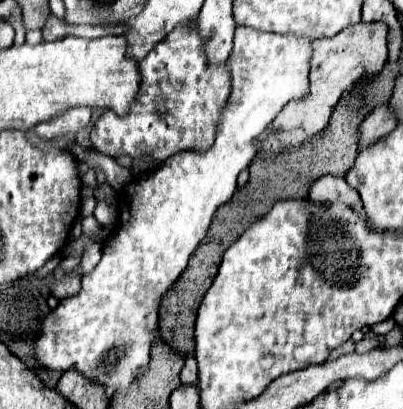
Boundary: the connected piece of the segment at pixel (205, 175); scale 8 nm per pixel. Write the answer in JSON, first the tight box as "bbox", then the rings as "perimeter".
{"bbox":[36,28,312,392],"perimeter":[[[236,28],[234,50],[228,66],[232,70],[232,94],[228,106],[222,112],[216,142],[204,154],[178,152],[152,174],[134,180],[128,188],[128,204],[120,212],[126,216],[120,228],[106,240],[102,248],[102,260],[98,266],[82,276],[82,290],[74,298],[66,298],[46,316],[42,334],[36,342],[38,362],[50,370],[78,370],[84,376],[106,384],[108,392],[124,390],[150,360],[150,344],[156,338],[158,328],[158,306],[162,294],[176,282],[184,272],[190,254],[196,250],[200,240],[206,236],[214,212],[226,204],[234,190],[238,174],[250,166],[258,152],[260,134],[274,122],[278,112],[290,100],[302,100],[308,94],[312,40],[294,34],[266,34],[254,28]]]}

